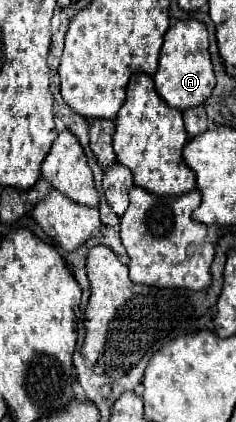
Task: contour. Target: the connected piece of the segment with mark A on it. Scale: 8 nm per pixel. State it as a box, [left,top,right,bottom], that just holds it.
[153,20,215,112]

